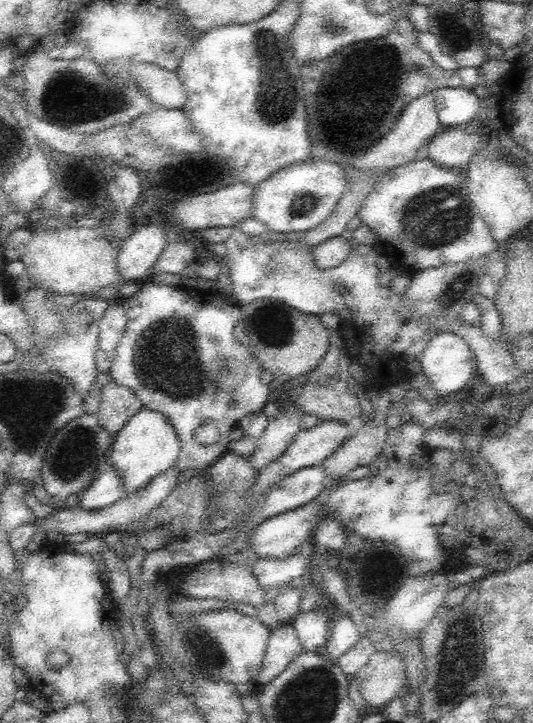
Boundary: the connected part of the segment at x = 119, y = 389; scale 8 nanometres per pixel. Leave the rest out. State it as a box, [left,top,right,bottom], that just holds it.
[95,381,143,435]

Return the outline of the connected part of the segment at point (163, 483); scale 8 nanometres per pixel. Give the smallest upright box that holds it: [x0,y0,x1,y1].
[42,466,178,536]

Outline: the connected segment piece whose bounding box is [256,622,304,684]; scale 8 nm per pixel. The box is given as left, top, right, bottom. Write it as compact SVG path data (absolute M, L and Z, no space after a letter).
M291 622L273 629L256 681L262 684L272 682L302 652L304 648L300 646Z

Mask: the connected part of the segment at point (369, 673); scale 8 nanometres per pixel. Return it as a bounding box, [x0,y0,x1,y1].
[350,650,406,707]

